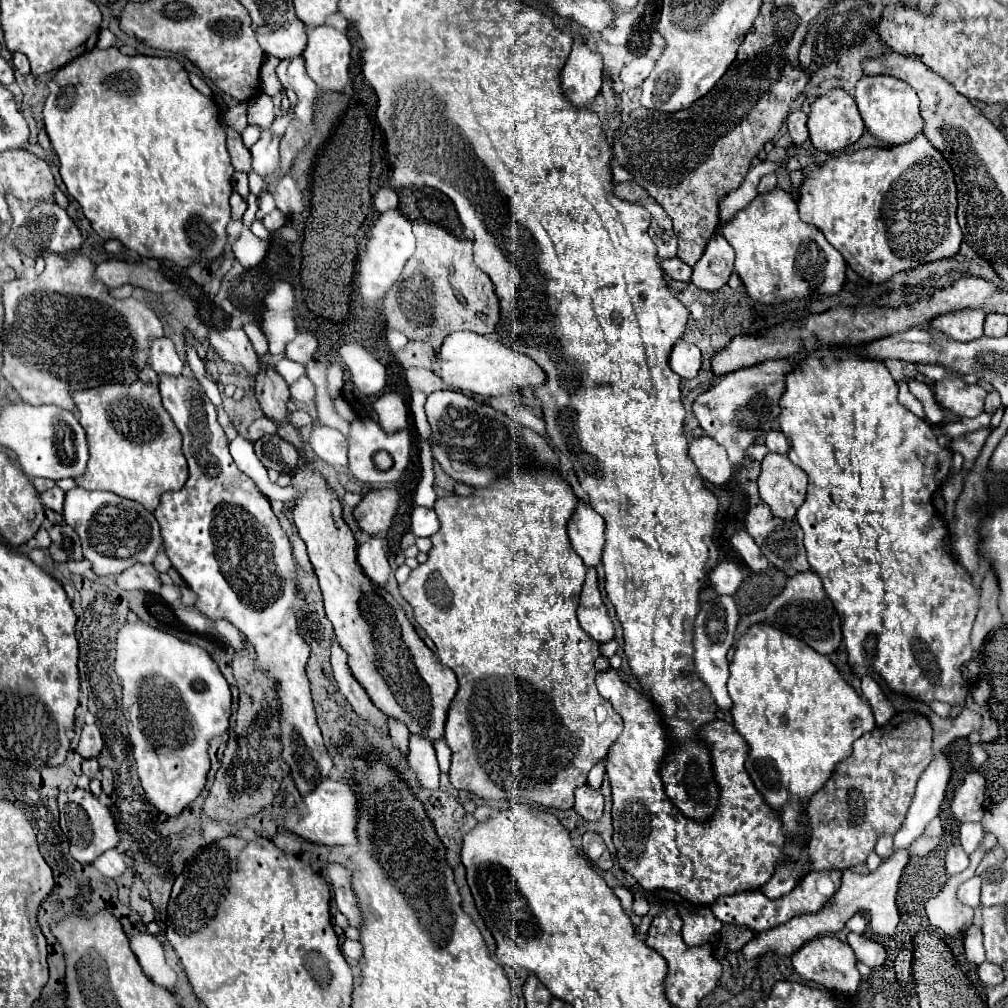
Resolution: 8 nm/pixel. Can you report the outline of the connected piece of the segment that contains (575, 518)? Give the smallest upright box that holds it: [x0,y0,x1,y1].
[567,499,605,567]

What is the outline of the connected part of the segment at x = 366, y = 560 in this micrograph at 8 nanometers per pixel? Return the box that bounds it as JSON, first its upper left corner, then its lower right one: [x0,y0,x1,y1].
[357,537,391,585]

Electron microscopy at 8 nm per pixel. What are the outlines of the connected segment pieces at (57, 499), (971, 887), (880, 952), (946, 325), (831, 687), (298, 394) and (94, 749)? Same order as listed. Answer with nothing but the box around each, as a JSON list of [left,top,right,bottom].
[[41,485,65,513],[957,877,981,907],[847,933,885,967],[931,309,985,341],[727,621,877,899],[291,377,315,403],[77,725,103,759]]

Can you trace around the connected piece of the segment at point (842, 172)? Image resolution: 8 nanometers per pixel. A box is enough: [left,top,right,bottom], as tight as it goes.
[799,135,963,283]

